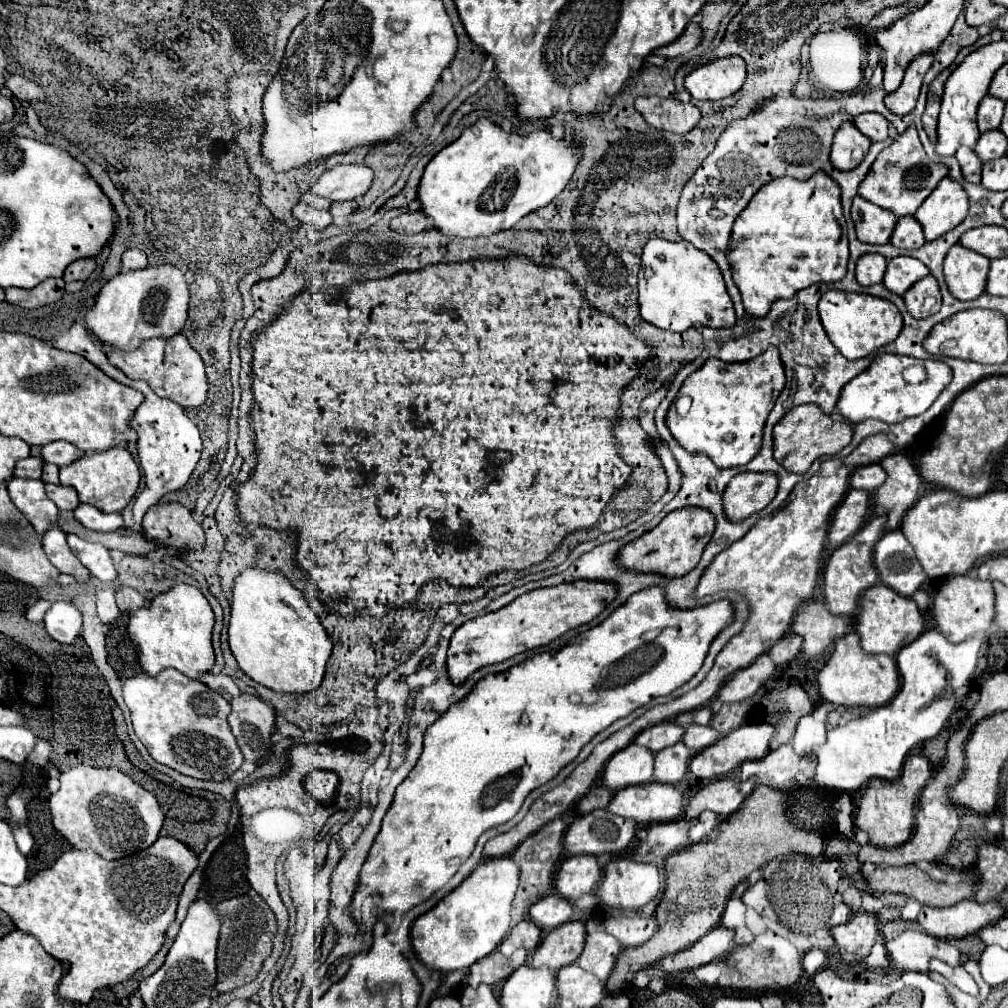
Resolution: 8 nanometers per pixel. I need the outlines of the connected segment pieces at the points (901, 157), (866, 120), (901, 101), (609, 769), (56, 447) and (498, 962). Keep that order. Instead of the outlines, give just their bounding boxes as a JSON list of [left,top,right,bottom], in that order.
[[858,123,948,215],[854,113,888,143],[884,55,934,117],[600,743,654,791],[42,441,84,467],[468,951,516,987]]

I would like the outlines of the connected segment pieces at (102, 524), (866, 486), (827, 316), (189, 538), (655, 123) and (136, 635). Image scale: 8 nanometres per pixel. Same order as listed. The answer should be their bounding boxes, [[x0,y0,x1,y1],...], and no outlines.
[[74,503,122,531],[850,463,886,493],[818,291,902,359],[142,503,204,553],[636,97,702,135],[128,585,214,679]]

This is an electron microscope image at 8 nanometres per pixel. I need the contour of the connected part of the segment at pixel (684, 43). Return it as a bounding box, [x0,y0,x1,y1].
[654,23,704,59]

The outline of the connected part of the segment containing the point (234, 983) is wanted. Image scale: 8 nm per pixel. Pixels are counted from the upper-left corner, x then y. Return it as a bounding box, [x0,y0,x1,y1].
[216,891,278,993]

